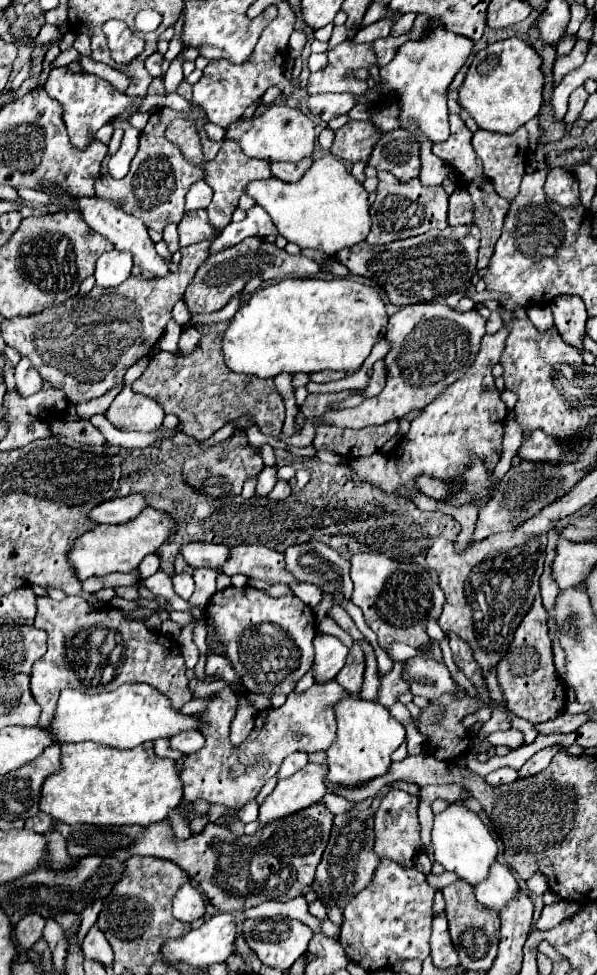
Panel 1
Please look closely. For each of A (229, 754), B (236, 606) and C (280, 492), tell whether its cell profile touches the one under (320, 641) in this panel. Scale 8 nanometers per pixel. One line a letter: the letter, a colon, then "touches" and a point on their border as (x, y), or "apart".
A: touches (324, 681)
B: touches (314, 650)
C: apart

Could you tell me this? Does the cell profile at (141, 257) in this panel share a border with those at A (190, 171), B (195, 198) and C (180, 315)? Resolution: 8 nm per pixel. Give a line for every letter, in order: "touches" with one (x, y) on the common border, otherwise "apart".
A: touches (122, 210)
B: apart
C: apart

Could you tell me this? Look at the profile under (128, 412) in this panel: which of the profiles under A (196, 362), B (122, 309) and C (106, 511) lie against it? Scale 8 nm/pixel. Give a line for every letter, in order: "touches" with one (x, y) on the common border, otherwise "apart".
A: touches (146, 395)
B: touches (132, 365)
C: apart

